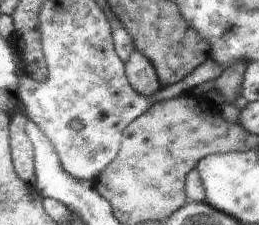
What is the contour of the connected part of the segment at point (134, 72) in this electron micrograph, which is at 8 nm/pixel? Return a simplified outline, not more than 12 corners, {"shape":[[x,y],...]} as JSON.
{"shape":[[134,50],[125,63],[132,89],[152,99],[161,83],[154,65]]}

